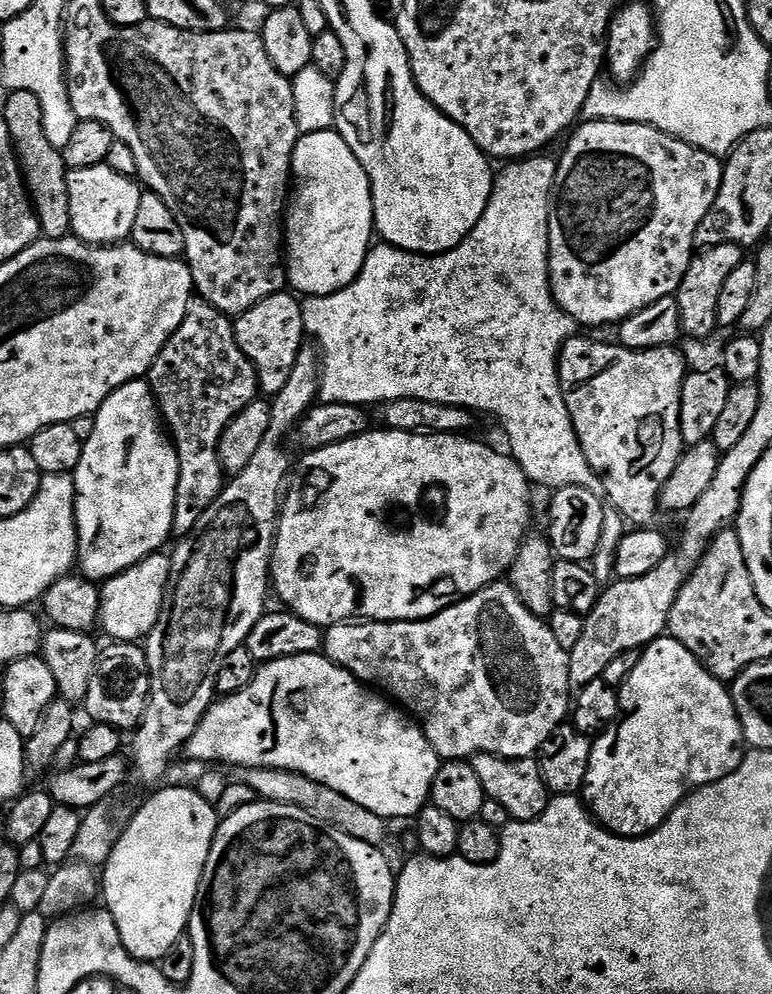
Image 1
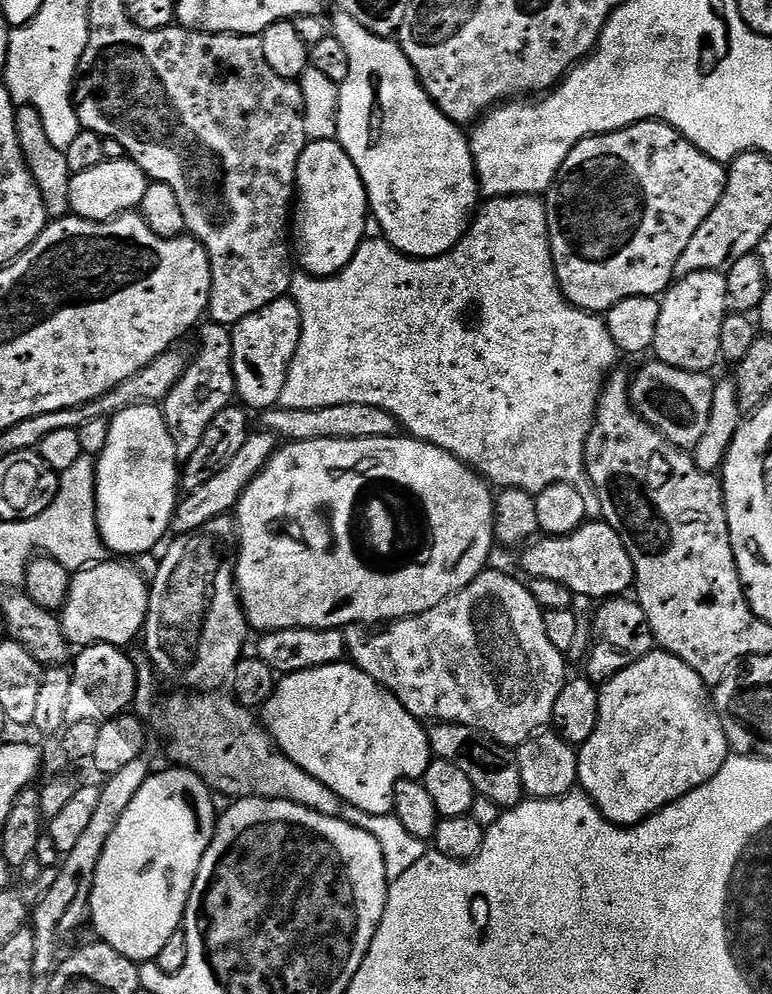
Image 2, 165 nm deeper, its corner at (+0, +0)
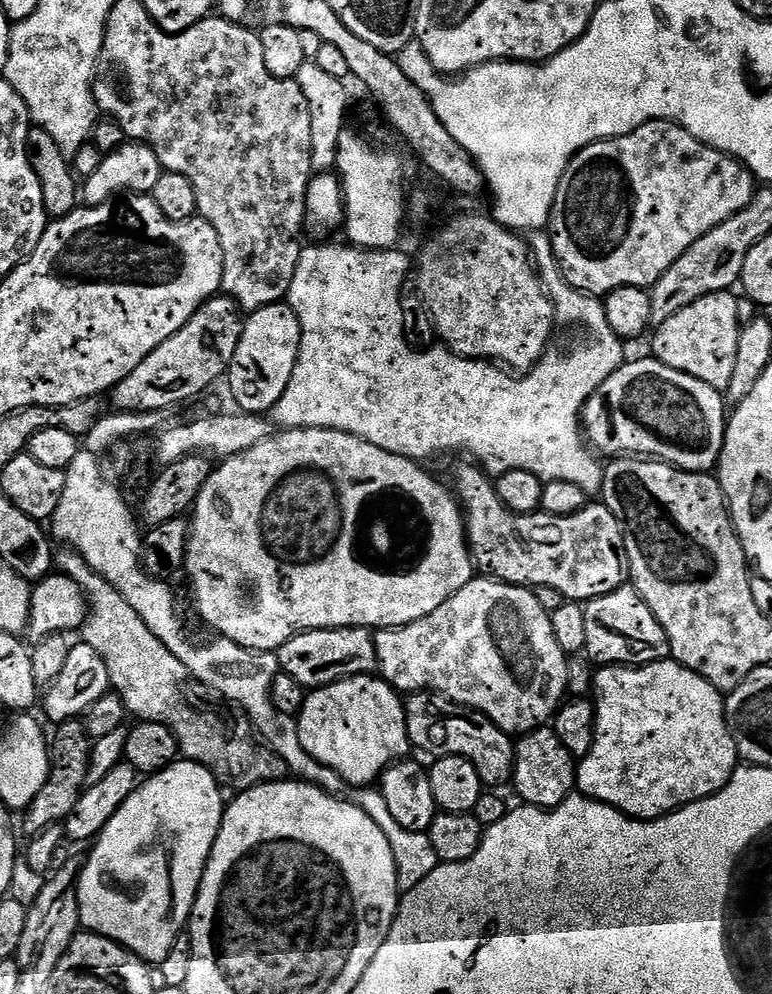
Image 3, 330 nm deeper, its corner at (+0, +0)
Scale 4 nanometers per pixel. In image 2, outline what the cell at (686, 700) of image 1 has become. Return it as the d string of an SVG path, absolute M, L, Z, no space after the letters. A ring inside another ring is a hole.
M663 650L634 662L600 688L600 717L594 734L579 749L579 787L596 804L605 820L631 826L643 824L678 798L698 790L728 761L728 732L714 707L709 685L686 662Z

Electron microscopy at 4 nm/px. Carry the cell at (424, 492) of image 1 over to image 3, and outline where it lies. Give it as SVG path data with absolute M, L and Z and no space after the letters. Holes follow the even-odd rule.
M293 428L291 430L281 431L279 434L273 434L266 442L254 446L254 450L246 450L237 456L229 456L221 464L224 464L221 468L220 465L213 467L210 478L206 482L206 486L202 486L202 490L198 494L194 505L194 511L190 516L186 576L192 579L192 592L196 595L196 608L200 611L201 618L216 631L213 633L219 634L225 640L232 640L238 646L248 648L252 652L276 652L287 640L294 638L299 632L312 632L316 628L370 628L373 630L379 630L381 628L401 628L404 624L418 622L422 618L426 618L434 610L438 610L438 606L442 606L442 602L446 602L451 596L458 594L458 590L462 590L462 586L466 586L474 578L472 550L468 547L468 533L466 531L464 513L460 507L460 502L445 485L444 489L443 486L424 469L425 465L423 463L407 460L406 457L399 456L398 454L390 454L386 450L382 450L362 438L352 436L348 432L334 432L331 428Z

